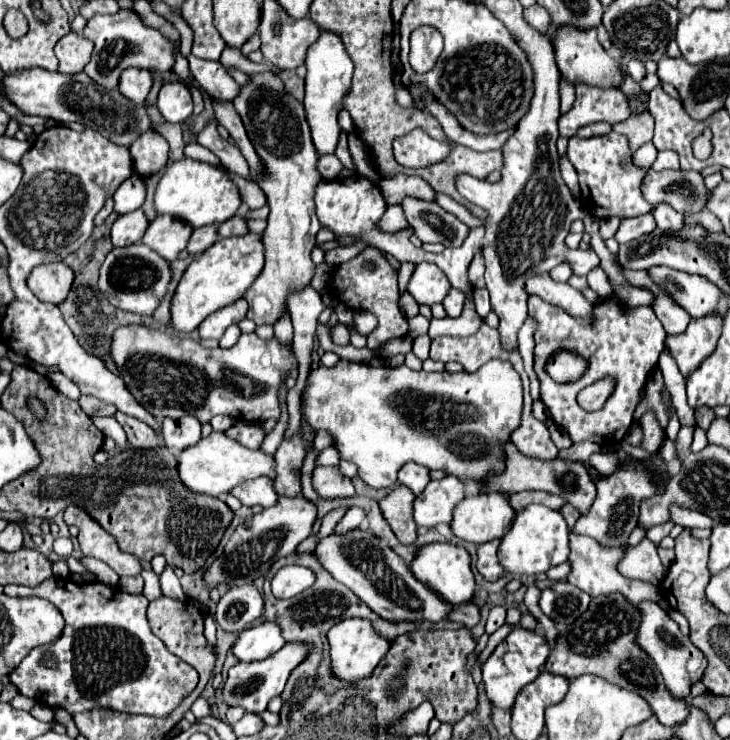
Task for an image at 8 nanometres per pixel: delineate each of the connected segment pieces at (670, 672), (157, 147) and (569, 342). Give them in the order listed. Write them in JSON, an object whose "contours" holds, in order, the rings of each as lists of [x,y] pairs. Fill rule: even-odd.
{"contours":[[[[644,600],[636,608],[640,614],[640,624],[634,642],[654,660],[654,664],[664,676],[666,688],[674,696],[686,698],[690,694],[690,686],[702,678],[702,672],[706,670],[706,658],[702,656],[702,652],[698,652],[698,648],[694,648],[688,636],[682,636],[678,624],[656,602]]],[[[154,130],[140,136],[130,146],[130,156],[134,162],[134,172],[142,178],[160,172],[168,160],[168,142]]],[[[540,296],[528,298],[528,314],[536,320],[536,348],[534,348],[534,370],[540,380],[540,398],[550,410],[554,422],[568,432],[574,444],[592,440],[600,446],[606,446],[608,442],[622,442],[632,426],[632,414],[644,396],[650,372],[654,370],[654,364],[658,362],[662,344],[664,344],[664,328],[660,320],[654,316],[652,308],[628,308],[618,302],[606,299],[594,307],[594,316],[591,322],[576,320],[570,314],[566,314],[562,308],[552,306],[544,302]],[[556,352],[576,352],[578,356],[584,356],[588,366],[586,372],[576,382],[558,384],[554,382],[548,372],[546,364],[550,356]],[[612,378],[616,382],[614,392],[606,400],[606,404],[596,412],[586,412],[578,406],[576,394],[598,380]]]]}

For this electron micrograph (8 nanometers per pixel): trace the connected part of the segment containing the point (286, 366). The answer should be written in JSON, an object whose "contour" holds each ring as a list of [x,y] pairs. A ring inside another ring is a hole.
{"contour":[[[124,326],[118,328],[112,336],[112,360],[118,366],[122,380],[130,394],[146,408],[152,416],[158,418],[180,418],[186,414],[196,416],[202,424],[210,422],[216,414],[226,414],[236,420],[246,422],[264,422],[268,418],[278,420],[282,416],[280,406],[280,384],[286,374],[298,368],[298,358],[292,346],[284,346],[276,338],[262,340],[254,332],[242,334],[232,348],[202,348],[192,338],[176,338],[164,332],[154,332],[144,326]]]}

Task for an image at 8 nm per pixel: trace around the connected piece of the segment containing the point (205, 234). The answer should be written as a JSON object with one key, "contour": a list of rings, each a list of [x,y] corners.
{"contour":[[[202,226],[198,230],[192,232],[190,236],[190,242],[188,242],[188,254],[200,254],[202,250],[210,248],[214,242],[218,240],[218,232],[216,232],[216,226]]]}

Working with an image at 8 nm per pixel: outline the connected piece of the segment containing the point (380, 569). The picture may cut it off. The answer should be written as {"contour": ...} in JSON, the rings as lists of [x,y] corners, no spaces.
{"contour":[[[360,528],[342,536],[322,538],[316,546],[316,556],[338,582],[348,586],[372,612],[376,612],[386,622],[440,622],[446,620],[454,610],[428,588],[422,588],[422,584],[410,576],[406,562],[386,542]]]}

